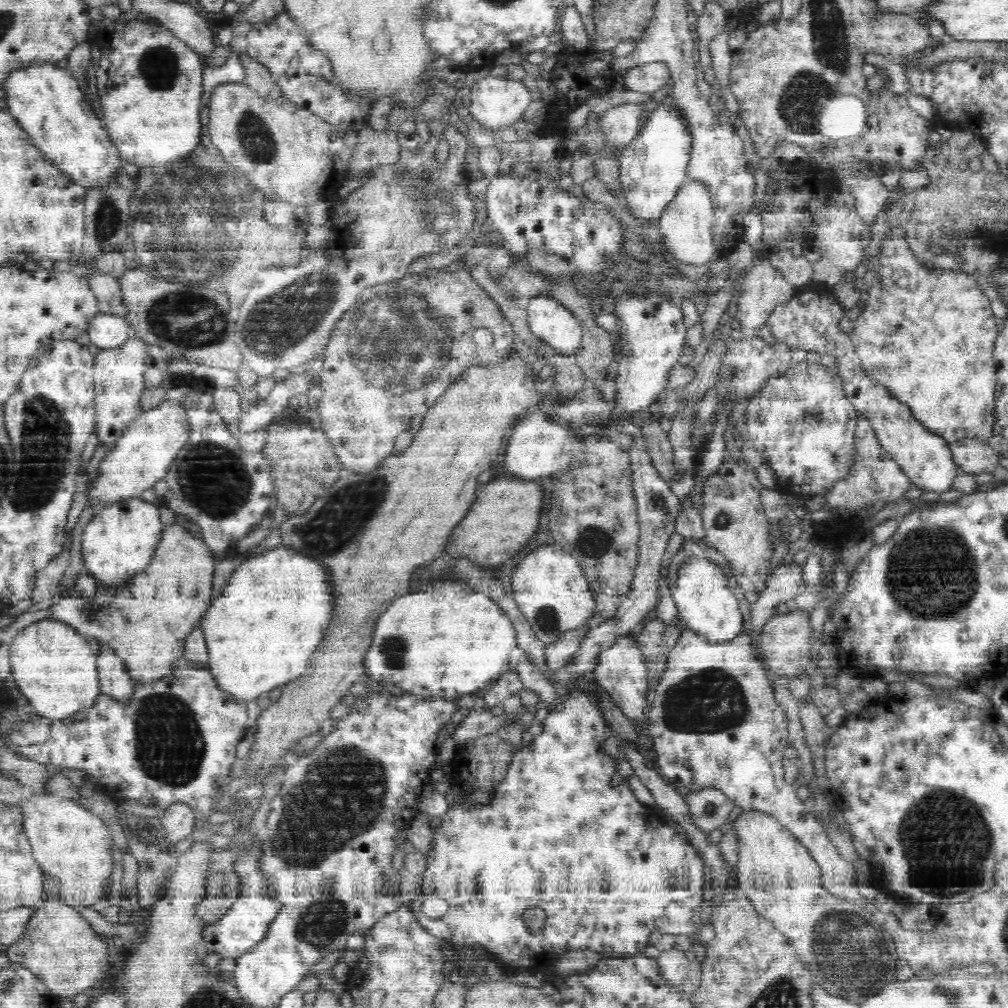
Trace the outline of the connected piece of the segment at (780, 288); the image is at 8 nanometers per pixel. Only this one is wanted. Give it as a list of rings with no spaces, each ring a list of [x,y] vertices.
[[[767,261],[756,265],[750,274],[738,278],[736,287],[740,291],[736,319],[746,331],[760,328],[776,306],[794,300],[799,290],[784,279],[780,269]]]

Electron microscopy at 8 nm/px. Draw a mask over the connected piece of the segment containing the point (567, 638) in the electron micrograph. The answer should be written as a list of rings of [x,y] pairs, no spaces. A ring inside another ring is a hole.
[[[582,627],[578,630],[571,630],[566,634],[563,634],[558,640],[545,645],[542,648],[542,655],[544,655],[544,665],[550,671],[566,666],[570,656],[573,652],[576,652],[576,648],[580,644],[580,640],[584,638],[584,635],[590,628]]]

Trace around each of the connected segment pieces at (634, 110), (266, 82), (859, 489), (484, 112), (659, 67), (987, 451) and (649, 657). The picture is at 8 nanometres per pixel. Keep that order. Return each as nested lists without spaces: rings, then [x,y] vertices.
[[[643,102],[638,104],[625,103],[608,109],[604,116],[601,117],[600,124],[605,133],[605,142],[609,142],[609,148],[613,148],[616,151],[620,146],[628,145],[637,136],[639,133],[638,128],[646,123],[650,114],[651,112],[646,110]]]
[[[247,52],[240,53],[238,60],[245,70],[243,82],[248,84],[250,88],[264,97],[278,97],[281,95],[281,88],[265,64],[262,64]]]
[[[860,417],[856,422],[856,450],[857,464],[854,472],[846,479],[845,482],[838,483],[825,500],[828,502],[828,510],[832,507],[843,507],[845,509],[864,509],[868,505],[873,505],[867,513],[870,516],[872,513],[885,507],[887,503],[896,501],[902,497],[910,487],[910,479],[902,472],[902,469],[896,464],[890,455],[883,449],[876,431],[874,430],[871,421],[866,417]]]
[[[488,75],[480,79],[469,91],[471,92],[470,114],[488,130],[495,131],[521,121],[528,106],[532,106],[532,92],[522,80]]]
[[[650,62],[629,69],[623,74],[625,88],[634,92],[650,94],[656,90],[664,90],[671,72],[665,62]]]
[[[958,438],[950,441],[949,447],[953,459],[964,473],[992,473],[998,464],[998,452],[992,449],[986,440]]]
[[[656,618],[646,624],[638,637],[636,645],[640,649],[642,660],[647,664],[651,693],[662,678],[666,666],[666,654],[670,652],[680,634],[681,632],[672,624],[666,624]]]

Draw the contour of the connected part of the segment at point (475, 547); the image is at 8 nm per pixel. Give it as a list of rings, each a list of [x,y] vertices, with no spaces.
[[[495,476],[489,483],[484,484],[477,494],[478,500],[474,501],[466,518],[454,530],[446,552],[470,556],[482,566],[497,568],[508,558],[513,558],[536,536],[538,524],[542,521],[538,514],[542,512],[544,504],[544,490],[536,479]]]

